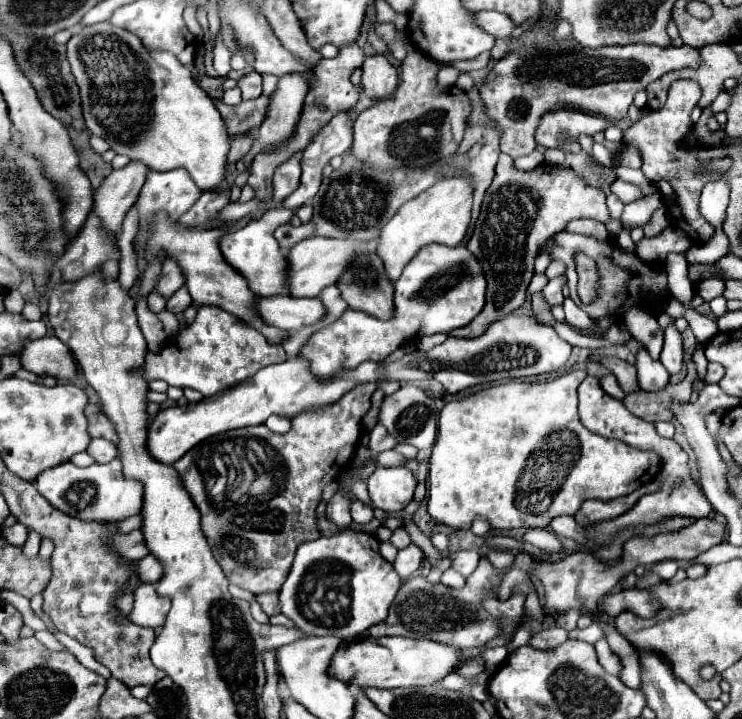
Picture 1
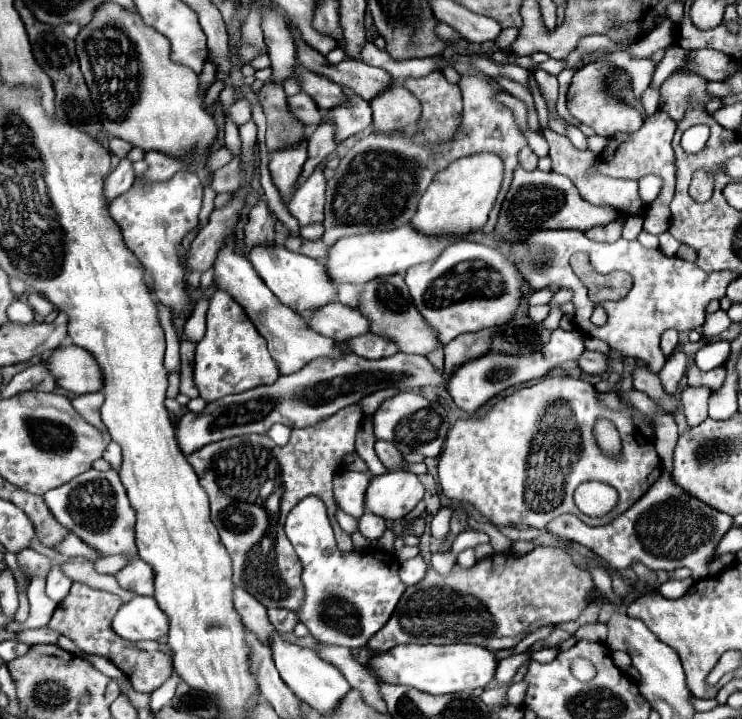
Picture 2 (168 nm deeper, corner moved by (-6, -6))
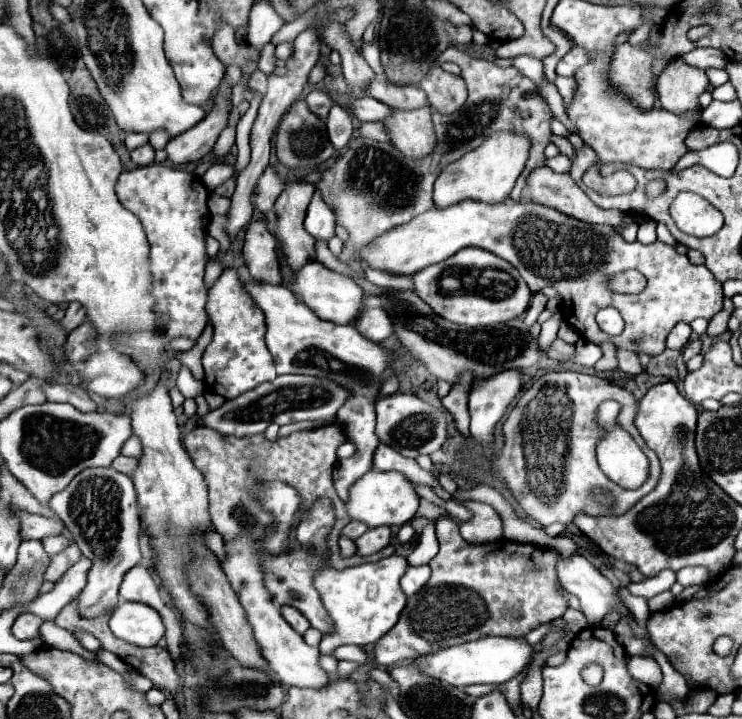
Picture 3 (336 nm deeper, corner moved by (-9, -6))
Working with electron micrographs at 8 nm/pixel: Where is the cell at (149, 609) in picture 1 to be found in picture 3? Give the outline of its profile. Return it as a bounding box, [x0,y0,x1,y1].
[110,603,164,647]

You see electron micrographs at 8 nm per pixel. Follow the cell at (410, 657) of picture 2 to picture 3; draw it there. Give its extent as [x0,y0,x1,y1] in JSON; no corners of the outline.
[416,637,534,687]

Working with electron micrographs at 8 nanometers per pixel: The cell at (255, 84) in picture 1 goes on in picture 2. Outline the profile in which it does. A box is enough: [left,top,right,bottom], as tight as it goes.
[257,83,303,151]

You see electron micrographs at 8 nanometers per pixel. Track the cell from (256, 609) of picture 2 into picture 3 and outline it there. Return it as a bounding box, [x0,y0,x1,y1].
[206,527,224,561]

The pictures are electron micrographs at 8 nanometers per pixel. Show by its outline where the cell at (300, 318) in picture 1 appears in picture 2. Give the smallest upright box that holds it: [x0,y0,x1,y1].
[301,303,369,341]

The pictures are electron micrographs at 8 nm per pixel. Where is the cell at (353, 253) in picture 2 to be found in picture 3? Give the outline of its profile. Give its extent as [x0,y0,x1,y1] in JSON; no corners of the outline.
[362,199,722,355]

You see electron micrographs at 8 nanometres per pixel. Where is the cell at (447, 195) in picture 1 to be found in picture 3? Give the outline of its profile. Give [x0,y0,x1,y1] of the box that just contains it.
[434,131,532,207]

